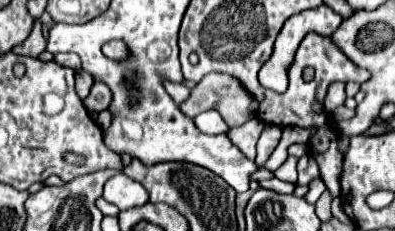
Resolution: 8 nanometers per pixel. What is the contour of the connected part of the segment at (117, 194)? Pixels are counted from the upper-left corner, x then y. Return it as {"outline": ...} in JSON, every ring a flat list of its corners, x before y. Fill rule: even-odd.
{"outline":[[117,173,105,183,103,199,117,205,119,209,129,209,133,205,145,205,147,203,147,191,143,189,141,183,129,179,123,173]]}

